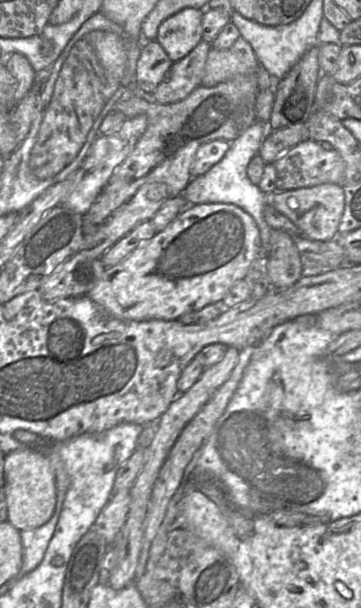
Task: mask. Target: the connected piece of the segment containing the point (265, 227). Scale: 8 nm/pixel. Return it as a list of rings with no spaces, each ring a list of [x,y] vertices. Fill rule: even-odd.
[[[254,121],[241,131],[238,137],[230,142],[224,157],[201,176],[192,178],[182,192],[182,197],[188,205],[203,203],[230,203],[247,212],[258,226],[263,253],[270,250],[270,237],[273,229],[283,230],[295,237],[300,234],[297,227],[270,203],[270,195],[263,193],[247,176],[247,166],[250,160],[258,154],[260,146],[268,135],[268,123]]]

